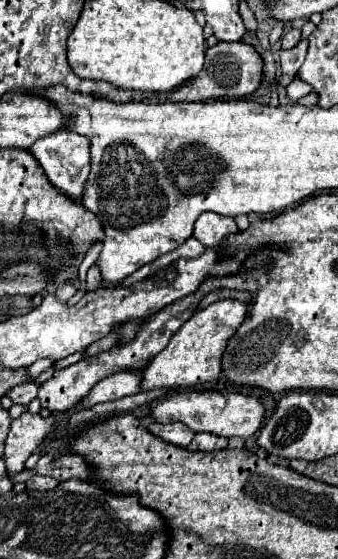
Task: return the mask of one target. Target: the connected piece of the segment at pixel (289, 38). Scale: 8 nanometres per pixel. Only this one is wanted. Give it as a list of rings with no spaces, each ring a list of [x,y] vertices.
[[[290,29],[290,31],[288,31],[288,33],[284,33],[284,35],[282,35],[282,39],[280,39],[282,49],[292,49],[294,45],[298,45],[298,43],[300,43],[300,39],[302,39],[300,29]]]

